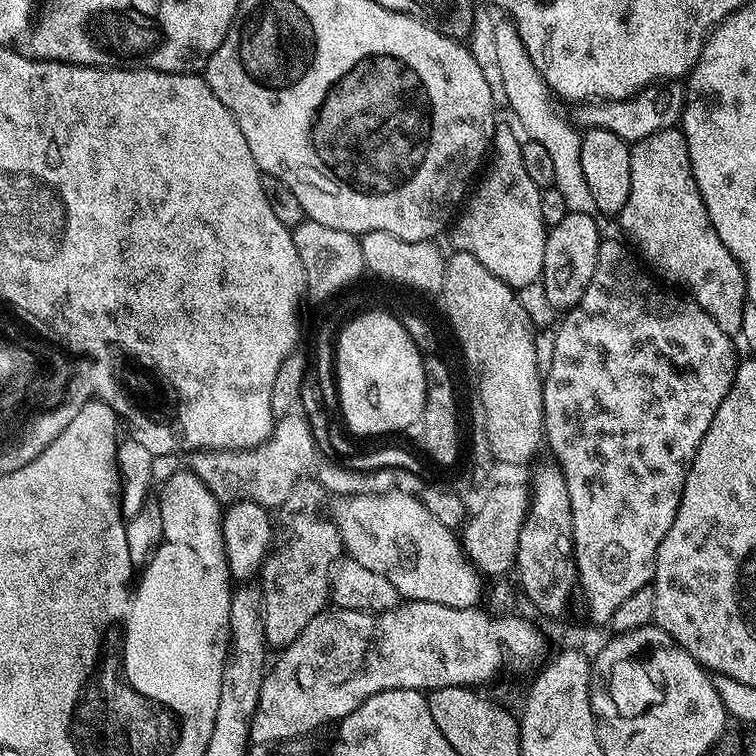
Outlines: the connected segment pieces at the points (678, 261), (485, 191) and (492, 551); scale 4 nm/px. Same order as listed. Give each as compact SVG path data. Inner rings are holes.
M679 127L663 128L635 141L631 150L630 198L618 217L621 230L629 236L631 247L670 283L681 284L726 335L739 337L746 303L744 275L710 222L706 202L702 202L698 182L694 182L683 132Z
M500 122L496 125L496 132L492 136L492 165L488 173L487 168L483 173L484 181L482 176L475 185L474 194L467 197L455 221L456 233L452 240L459 251L474 254L474 258L478 258L478 262L482 262L490 274L502 278L502 282L518 290L541 279L548 234L542 222L542 189L530 179L530 174L526 174L526 165L522 163L521 137L517 129L509 124Z
M500 484L481 502L480 509L477 512L475 509L467 517L462 528L462 547L477 572L488 577L513 571L518 550L518 534L522 534L522 522L528 513L529 499L530 492L525 485L523 488L520 484Z

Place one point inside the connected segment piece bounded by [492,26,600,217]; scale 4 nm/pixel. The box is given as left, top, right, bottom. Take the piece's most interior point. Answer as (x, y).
(528, 94)

